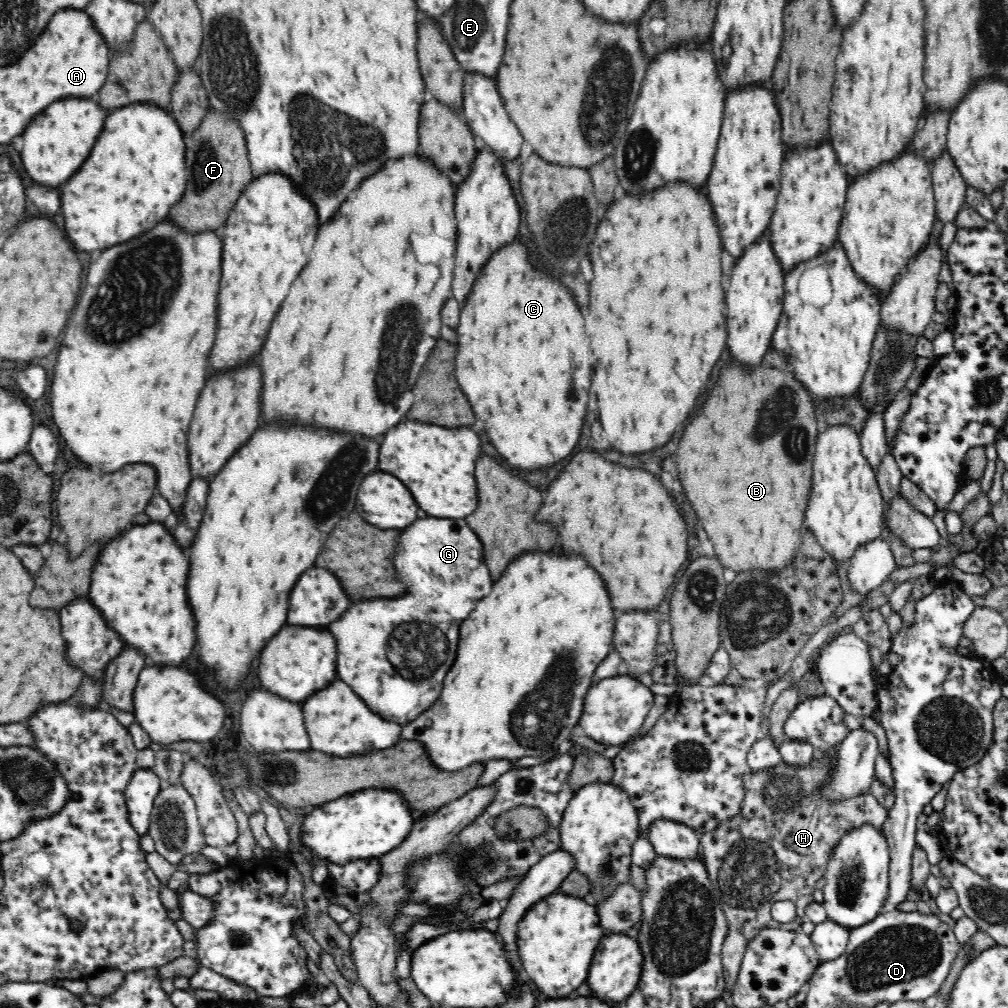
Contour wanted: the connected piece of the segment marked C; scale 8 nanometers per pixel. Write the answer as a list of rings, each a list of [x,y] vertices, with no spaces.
[[[514,240],[494,252],[492,260],[488,260],[480,272],[476,286],[472,288],[472,296],[468,296],[462,308],[460,326],[456,328],[456,378],[461,392],[468,396],[476,418],[484,422],[486,436],[494,448],[498,448],[496,452],[504,456],[502,460],[518,470],[544,470],[568,460],[576,452],[572,446],[582,434],[582,420],[588,412],[586,404],[592,364],[590,342],[574,298],[548,274],[540,272],[540,276],[530,276],[532,268],[526,260],[528,250],[520,240]]]

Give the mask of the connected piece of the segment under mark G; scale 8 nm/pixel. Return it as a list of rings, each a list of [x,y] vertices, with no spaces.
[[[418,518],[402,532],[394,556],[394,566],[412,594],[422,598],[430,608],[452,614],[452,618],[456,620],[466,620],[476,602],[488,596],[488,592],[492,590],[492,580],[488,568],[484,566],[484,548],[472,528],[468,528],[466,520]]]

